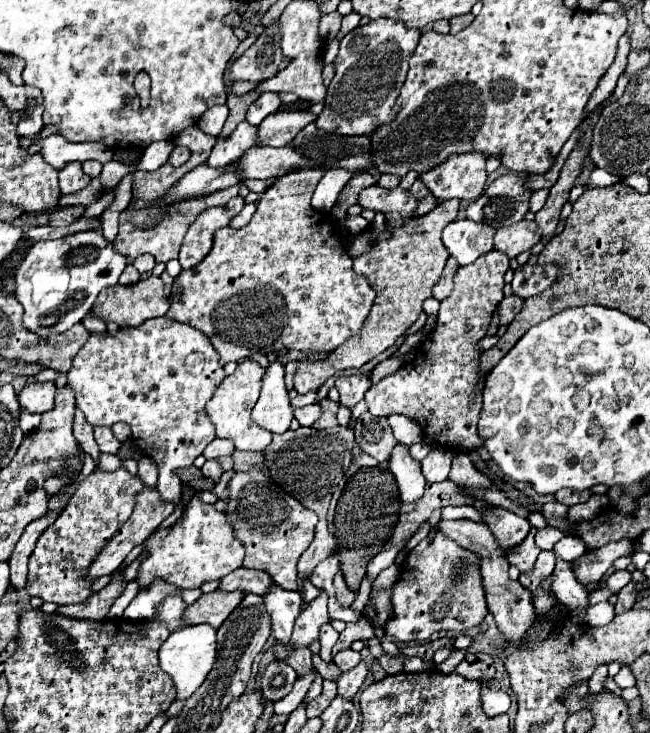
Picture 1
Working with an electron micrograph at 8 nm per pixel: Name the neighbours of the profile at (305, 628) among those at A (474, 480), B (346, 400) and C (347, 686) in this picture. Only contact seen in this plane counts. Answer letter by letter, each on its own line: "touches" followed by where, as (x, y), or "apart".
A: apart
B: apart
C: apart

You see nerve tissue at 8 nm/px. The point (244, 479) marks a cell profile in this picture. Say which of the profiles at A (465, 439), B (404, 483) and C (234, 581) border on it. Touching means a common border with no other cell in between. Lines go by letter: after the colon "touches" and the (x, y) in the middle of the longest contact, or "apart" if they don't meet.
A: apart
B: apart
C: touches (260, 569)

